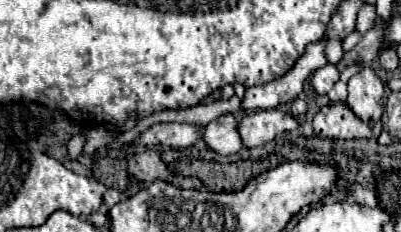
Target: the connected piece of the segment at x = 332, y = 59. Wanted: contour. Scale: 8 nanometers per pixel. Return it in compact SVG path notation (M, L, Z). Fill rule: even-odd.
M331 41L331 43L327 43L327 61L329 61L329 63L339 63L341 57L343 57L341 41Z

